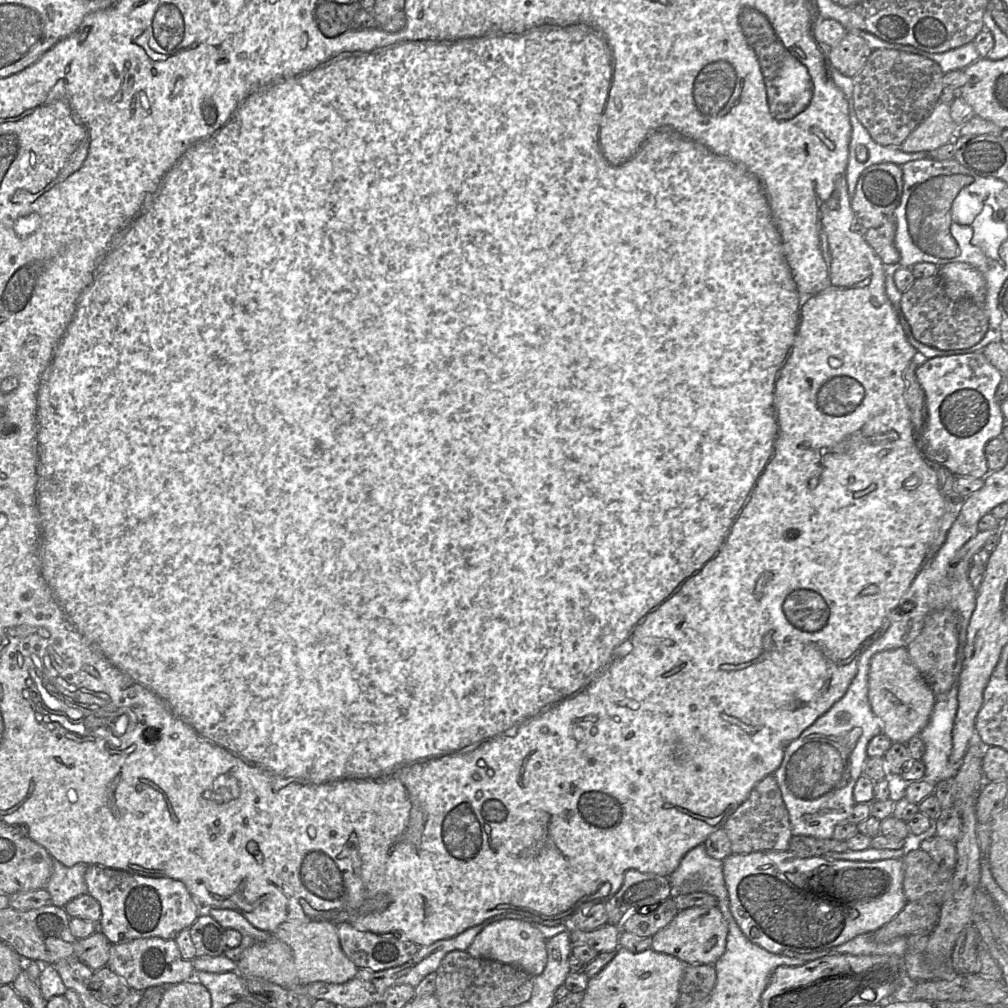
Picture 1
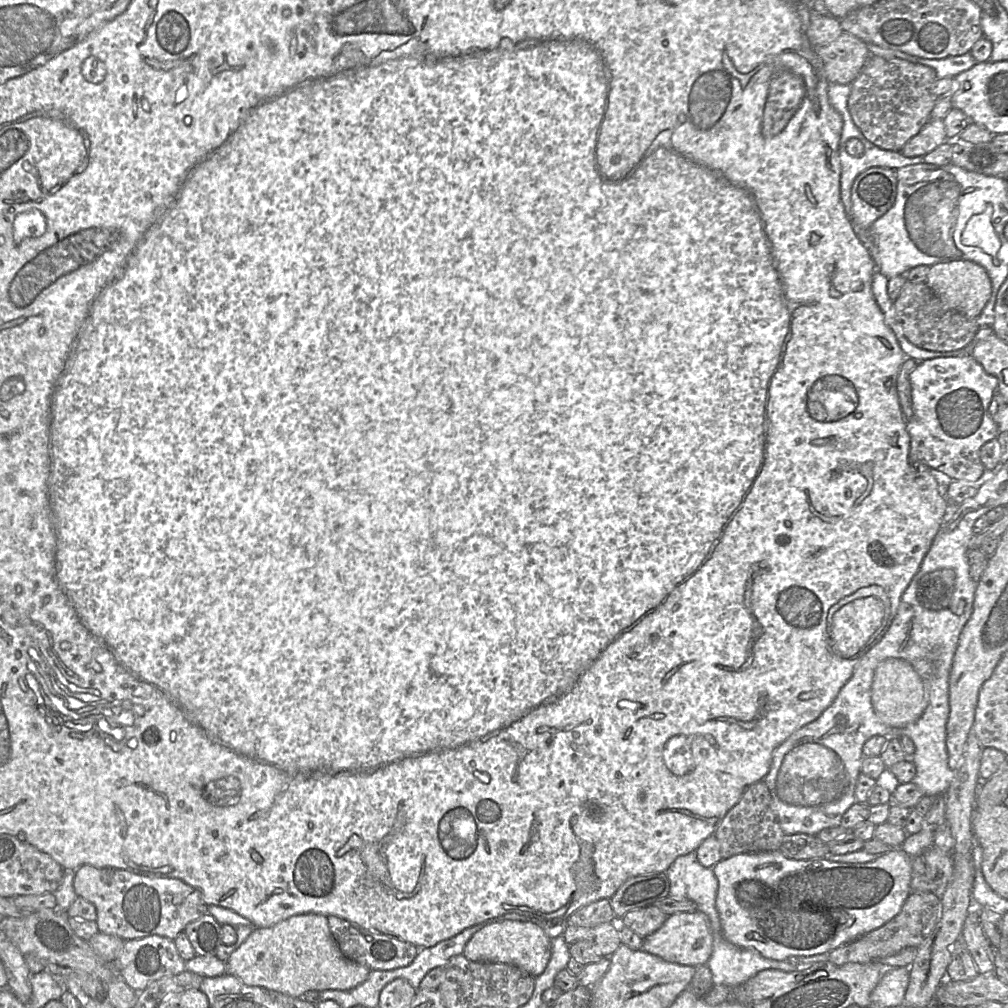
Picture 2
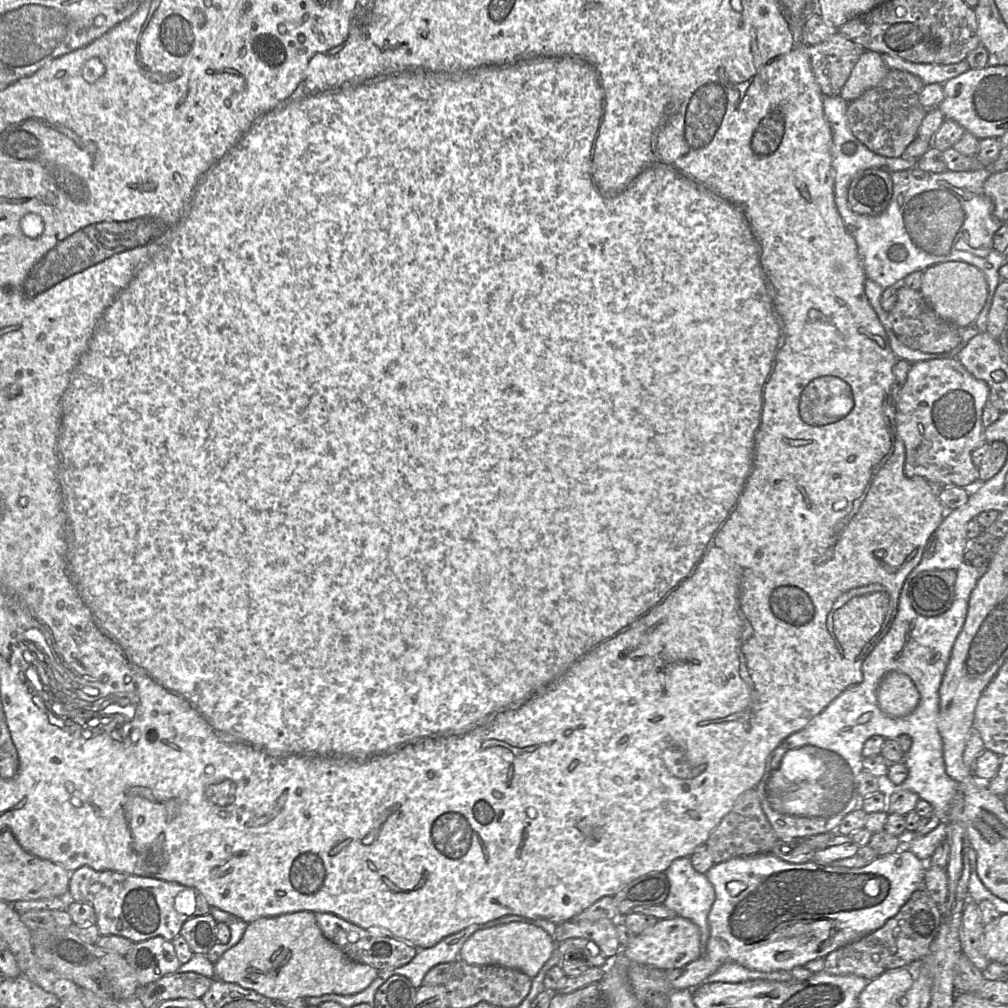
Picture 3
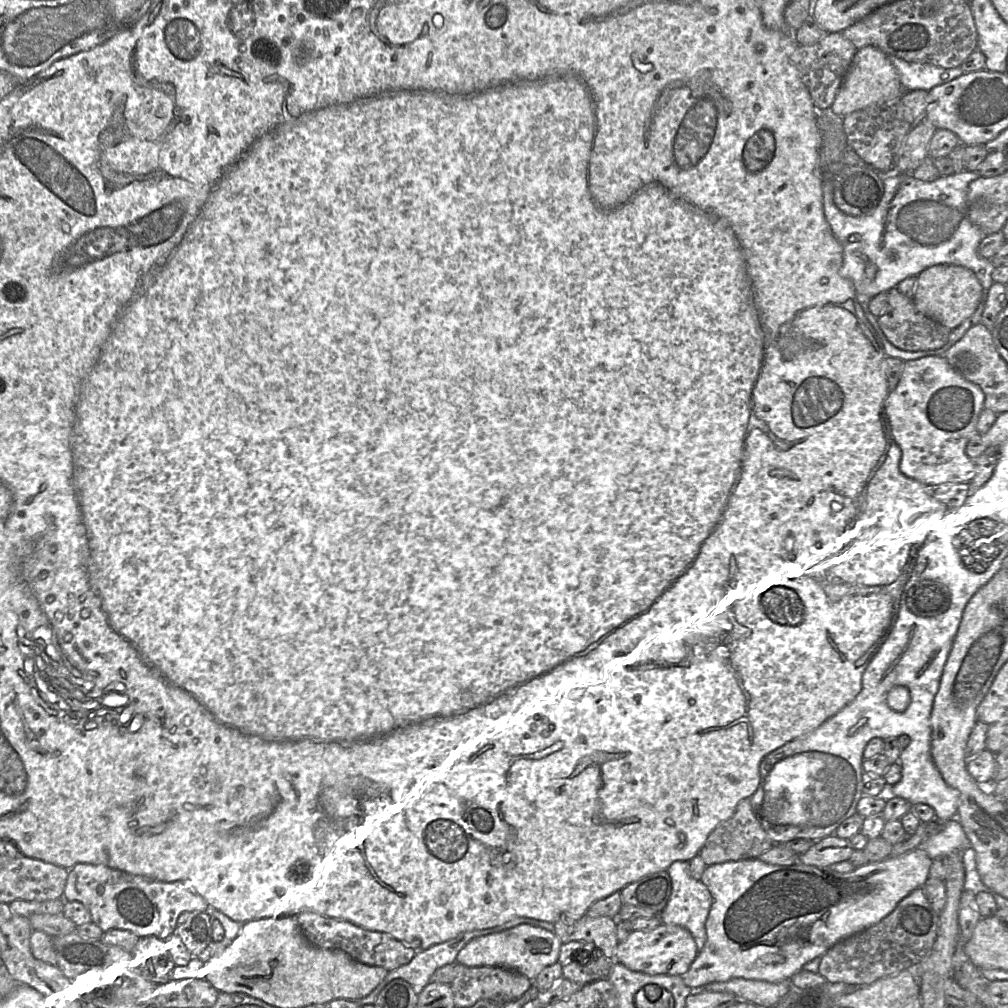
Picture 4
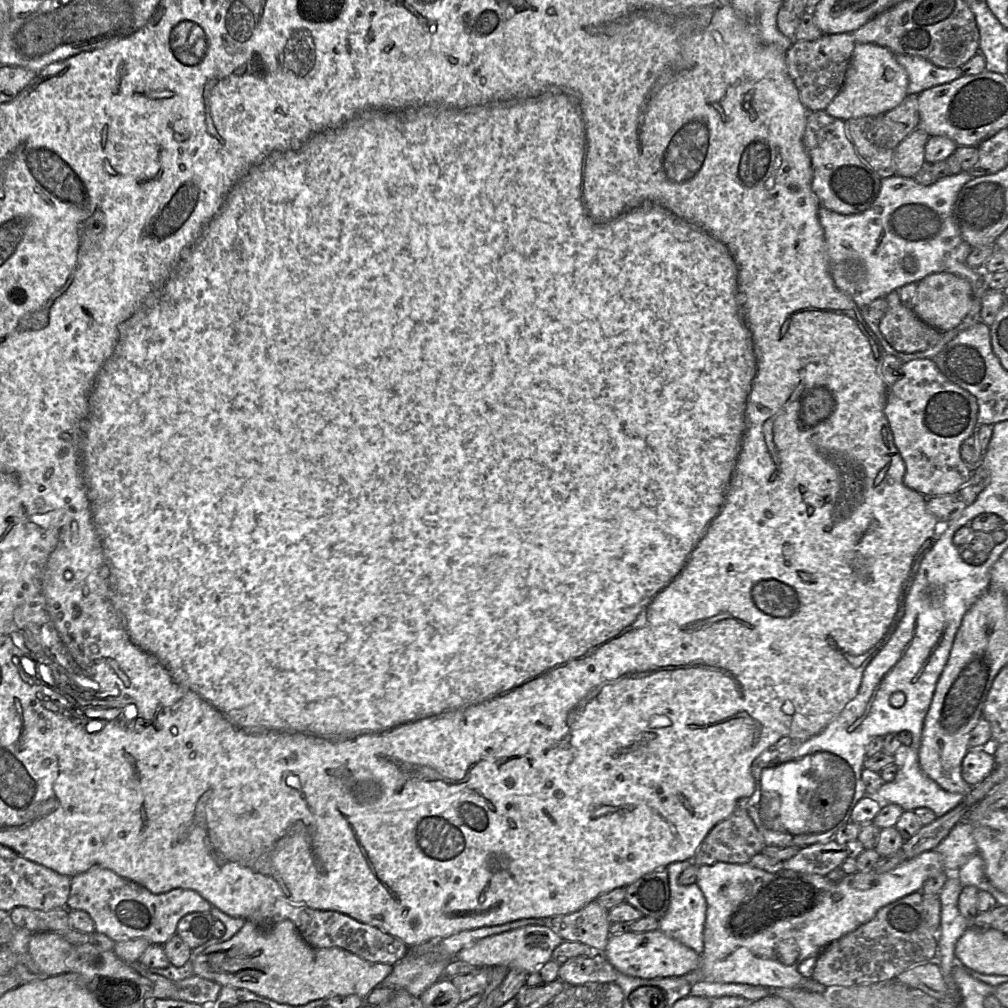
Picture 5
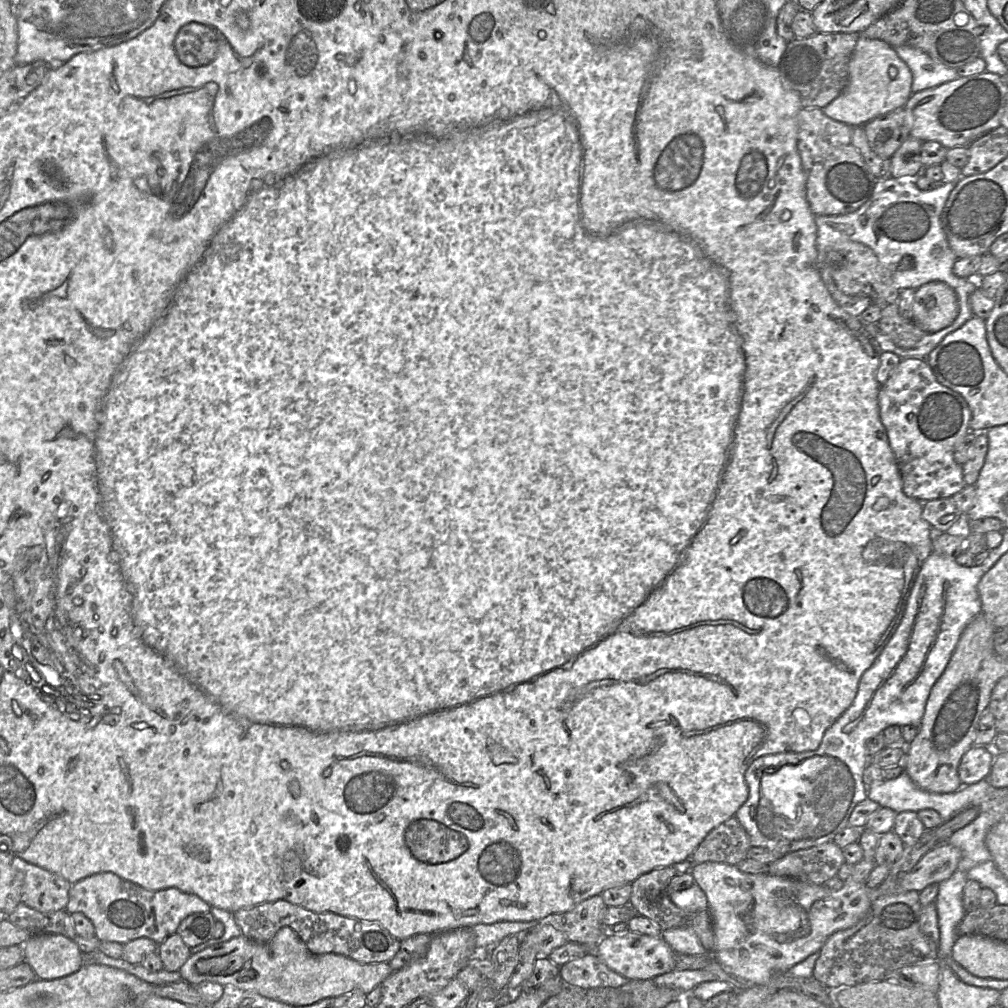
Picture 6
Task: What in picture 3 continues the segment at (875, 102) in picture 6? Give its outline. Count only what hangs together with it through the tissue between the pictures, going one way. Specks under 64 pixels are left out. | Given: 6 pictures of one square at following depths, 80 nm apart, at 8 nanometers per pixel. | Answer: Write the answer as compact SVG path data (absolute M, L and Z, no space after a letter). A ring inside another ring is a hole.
M865 50L854 65L839 95L847 102L853 101L867 90L879 85L889 70L880 53Z

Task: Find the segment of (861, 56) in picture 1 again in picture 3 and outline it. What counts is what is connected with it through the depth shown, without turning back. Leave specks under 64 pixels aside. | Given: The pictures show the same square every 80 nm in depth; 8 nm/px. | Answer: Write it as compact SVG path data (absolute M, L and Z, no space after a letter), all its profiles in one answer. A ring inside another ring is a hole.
M838 31L822 43L808 45L812 72L823 96L839 95L864 51Z

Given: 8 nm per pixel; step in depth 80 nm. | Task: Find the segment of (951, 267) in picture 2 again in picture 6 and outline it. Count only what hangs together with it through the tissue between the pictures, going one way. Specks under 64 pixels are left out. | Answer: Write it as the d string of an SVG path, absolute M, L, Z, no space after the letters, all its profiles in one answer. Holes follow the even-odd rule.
M931 281L915 290L910 318L927 333L951 325L959 313L955 291L947 283Z

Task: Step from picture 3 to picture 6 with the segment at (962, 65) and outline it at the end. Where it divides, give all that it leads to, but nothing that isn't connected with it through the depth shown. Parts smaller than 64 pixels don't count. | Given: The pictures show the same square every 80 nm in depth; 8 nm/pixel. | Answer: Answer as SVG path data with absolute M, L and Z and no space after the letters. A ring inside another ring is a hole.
M897 46L894 47L894 50L912 73L912 93L934 88L959 77L956 69L948 68L934 61L919 49Z

